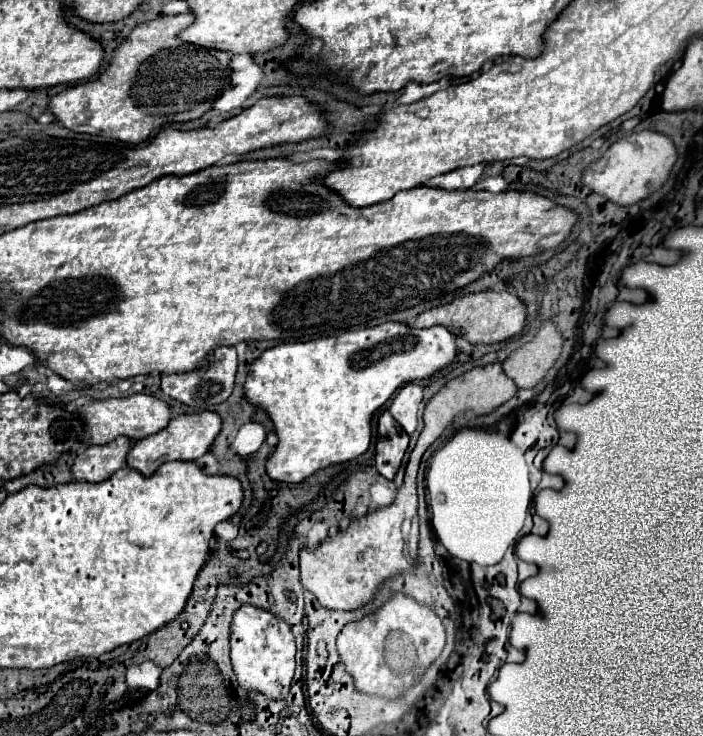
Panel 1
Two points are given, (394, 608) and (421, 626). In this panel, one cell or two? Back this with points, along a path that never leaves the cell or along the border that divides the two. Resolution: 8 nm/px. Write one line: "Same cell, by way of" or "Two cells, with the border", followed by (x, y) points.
Same cell, by way of (411, 609)

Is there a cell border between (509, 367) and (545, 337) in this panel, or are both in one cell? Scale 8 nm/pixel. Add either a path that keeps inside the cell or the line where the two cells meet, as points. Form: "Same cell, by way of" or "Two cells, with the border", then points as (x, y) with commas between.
Same cell, by way of (533, 360)

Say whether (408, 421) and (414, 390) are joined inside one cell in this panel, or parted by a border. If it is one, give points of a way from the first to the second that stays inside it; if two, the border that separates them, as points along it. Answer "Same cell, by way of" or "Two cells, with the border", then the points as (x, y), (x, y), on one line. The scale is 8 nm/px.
Same cell, by way of (414, 397)

